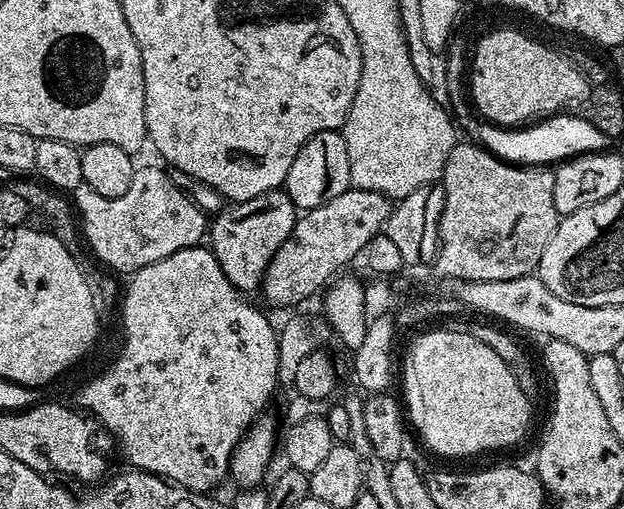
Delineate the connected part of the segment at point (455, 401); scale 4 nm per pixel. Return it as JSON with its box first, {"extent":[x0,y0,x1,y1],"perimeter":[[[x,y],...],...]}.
{"extent":[402,328,533,458],"perimeter":[[[438,328],[423,331],[425,334],[409,348],[408,359],[404,362],[402,402],[406,407],[407,421],[416,425],[421,440],[444,458],[468,458],[483,450],[500,450],[503,446],[522,441],[528,430],[528,421],[532,418],[533,403],[522,392],[506,360],[502,360],[494,348],[486,348],[482,340],[474,340],[467,329],[434,329]]]}

